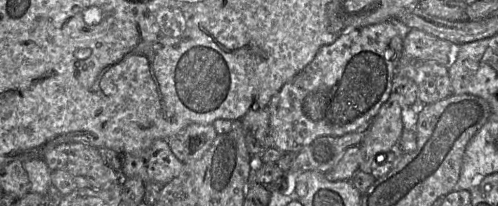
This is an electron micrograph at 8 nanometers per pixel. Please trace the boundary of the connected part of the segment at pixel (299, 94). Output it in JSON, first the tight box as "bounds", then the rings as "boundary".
{"bounds":[268,19,409,153],"boundary":[[[399,19],[387,20],[354,28],[333,43],[321,47],[314,59],[271,98],[268,109],[273,146],[283,152],[298,153],[320,136],[342,136],[367,130],[393,92],[393,79],[402,54],[403,38],[409,29]]]}

